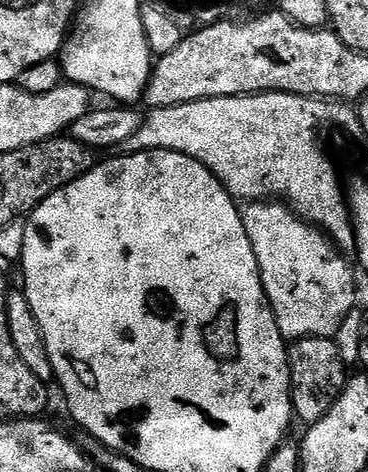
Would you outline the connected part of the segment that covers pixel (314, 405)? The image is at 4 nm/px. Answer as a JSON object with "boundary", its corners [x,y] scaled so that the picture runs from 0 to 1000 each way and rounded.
{"boundary":[[[891,712],[823,716],[785,737],[785,799],[791,801],[796,879],[810,892],[821,890],[821,900],[837,903],[867,894],[867,886],[878,886],[878,877],[889,877],[889,869],[899,869],[899,860],[910,860],[910,852],[932,835],[943,786],[938,788],[938,763],[927,756],[927,737],[913,729],[916,725],[913,718]]]}

